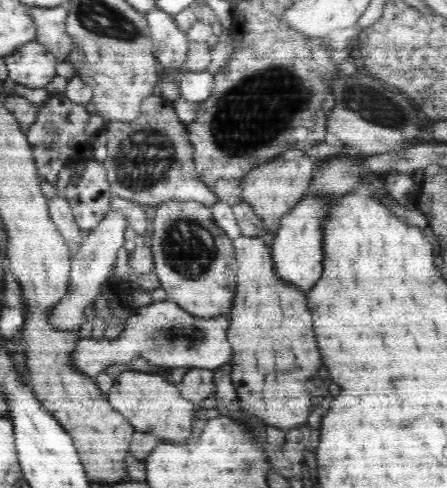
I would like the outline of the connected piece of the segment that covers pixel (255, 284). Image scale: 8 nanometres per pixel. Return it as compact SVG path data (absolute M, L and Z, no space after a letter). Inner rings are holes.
M237 236L233 240L238 265L238 286L233 300L233 306L228 312L230 328L227 331L228 341L232 348L231 381L237 393L241 411L255 416L266 426L275 426L284 432L291 428L308 423L313 412L311 390L305 388L307 380L313 378L319 368L319 350L313 336L313 318L308 309L305 292L298 285L279 277L273 254L269 246L261 238L245 238Z

